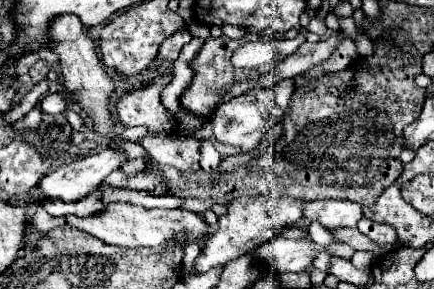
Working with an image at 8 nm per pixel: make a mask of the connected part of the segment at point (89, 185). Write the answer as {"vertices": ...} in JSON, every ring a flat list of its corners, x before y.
{"vertices":[[108,147,108,149,104,149,104,151,96,153,96,155,86,155,86,157,78,159,78,161,64,163,64,165,58,167,56,171,50,171,50,173,36,185,36,189,38,189,38,193,40,193,40,199,34,201,34,203,36,203,36,205,42,205,42,203,40,203,42,199,62,199,62,201,74,203,74,201,86,197,86,193,96,191,96,189,100,187,100,183,102,183,112,171,116,171,124,161,126,161,126,157,124,157,122,153,118,153,118,151,114,151,112,147]]}

